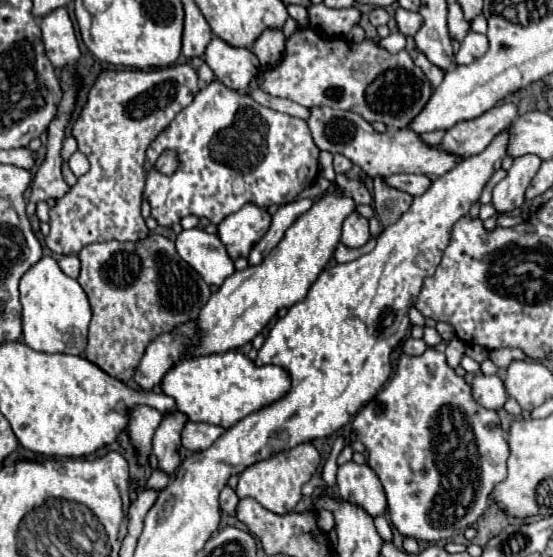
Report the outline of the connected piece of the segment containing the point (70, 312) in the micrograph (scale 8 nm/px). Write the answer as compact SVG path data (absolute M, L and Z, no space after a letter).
M43 257L21 279L23 305L23 341L43 353L71 353L81 355L87 347L87 329L91 321L91 307L83 287L67 277L55 257Z

